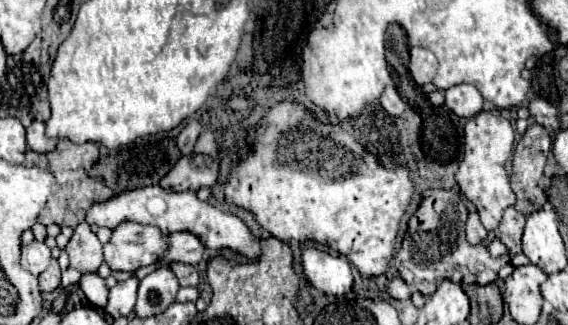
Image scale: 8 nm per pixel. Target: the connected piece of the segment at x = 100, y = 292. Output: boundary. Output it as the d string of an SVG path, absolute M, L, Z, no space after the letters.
M84 273L80 279L80 285L82 285L82 291L90 303L94 303L100 309L106 305L108 289L106 289L106 283L102 277L98 277L96 273Z

